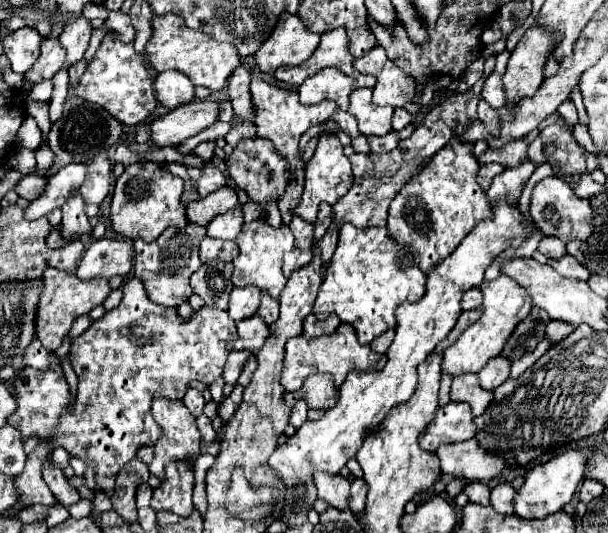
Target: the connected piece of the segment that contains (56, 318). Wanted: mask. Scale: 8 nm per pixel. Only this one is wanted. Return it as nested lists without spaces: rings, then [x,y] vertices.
[[[47,268],[41,276],[45,290],[41,294],[41,302],[37,308],[37,338],[41,340],[43,346],[47,346],[49,352],[55,352],[67,332],[71,330],[71,324],[77,316],[87,314],[91,308],[103,304],[103,300],[111,292],[111,284],[107,278],[91,278],[91,280],[81,280],[77,274],[57,270],[57,268]]]

